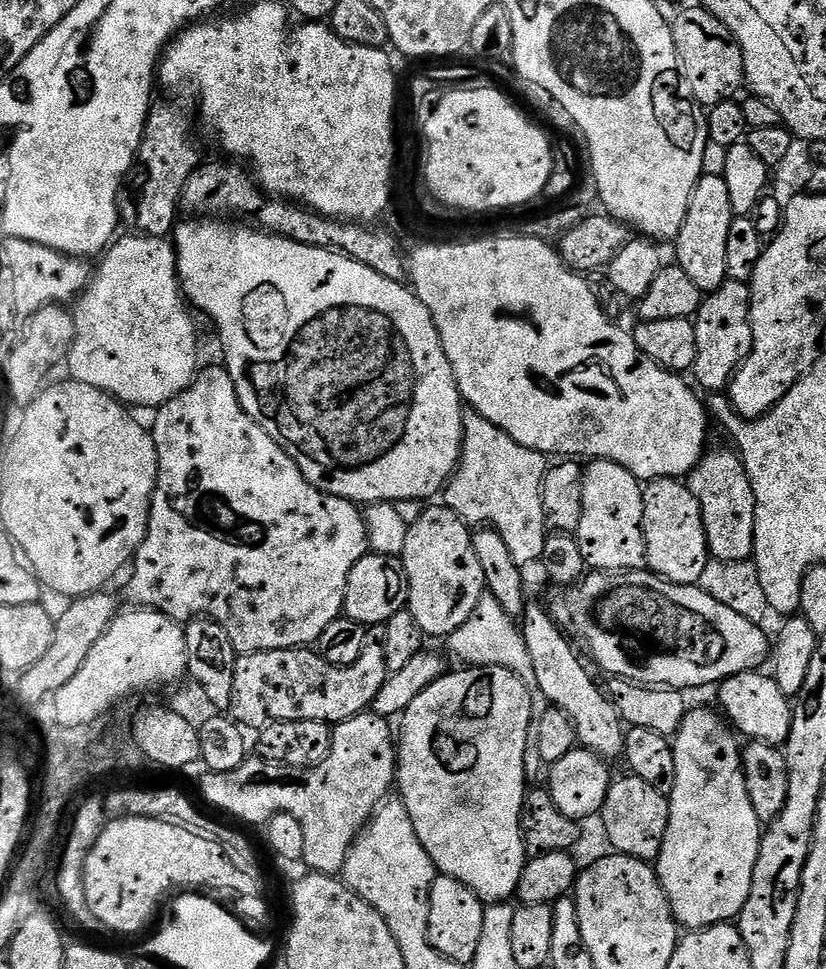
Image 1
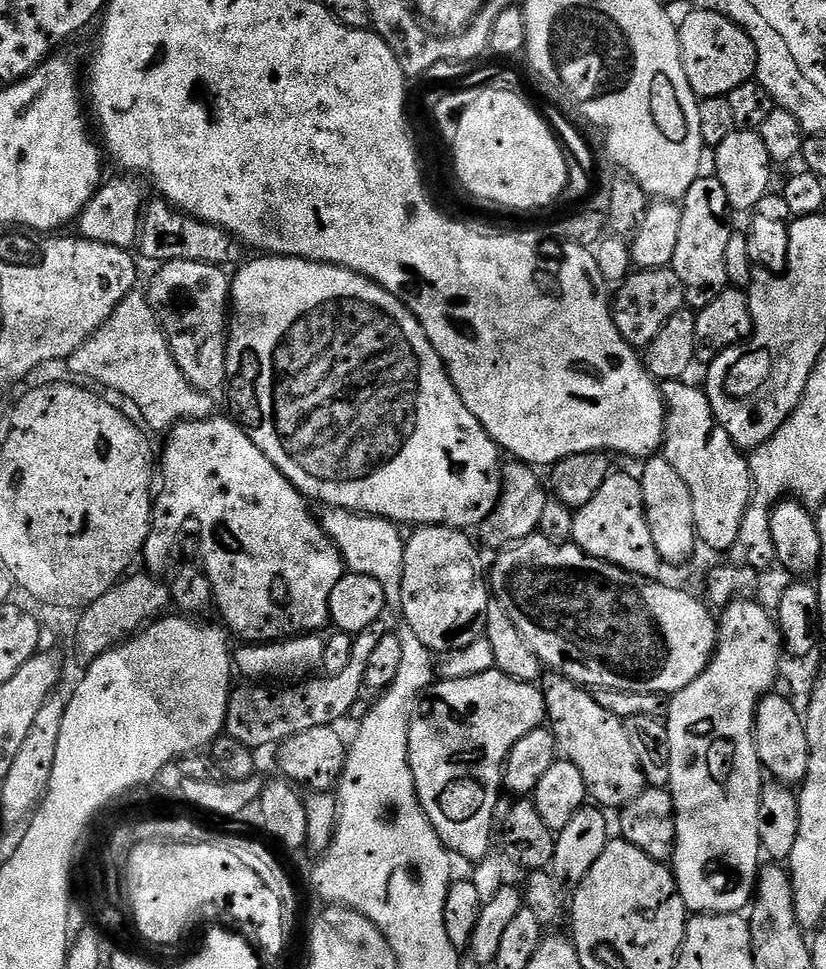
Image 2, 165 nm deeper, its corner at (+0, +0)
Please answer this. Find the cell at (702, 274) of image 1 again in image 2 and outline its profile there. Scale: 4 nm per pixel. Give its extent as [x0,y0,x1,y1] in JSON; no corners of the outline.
[670,176,734,310]

